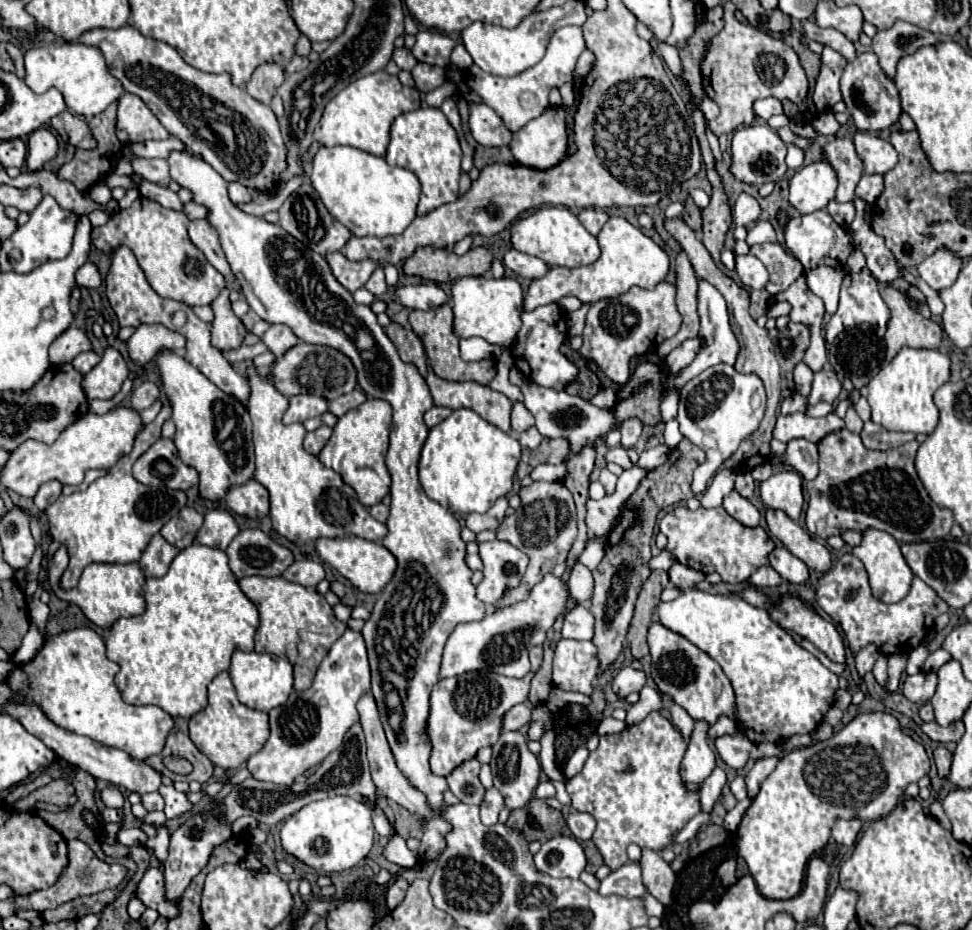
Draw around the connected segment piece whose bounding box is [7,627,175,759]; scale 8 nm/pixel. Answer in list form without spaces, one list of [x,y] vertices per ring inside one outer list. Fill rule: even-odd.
[[[79,627],[73,631],[65,631],[65,633],[47,637],[45,645],[39,649],[39,653],[31,661],[19,663],[15,667],[17,669],[13,669],[7,675],[7,685],[11,687],[15,703],[33,703],[55,725],[59,725],[71,733],[85,735],[105,747],[121,749],[121,751],[129,753],[131,757],[145,759],[145,757],[161,753],[165,747],[165,739],[175,725],[175,719],[169,713],[165,713],[161,707],[155,707],[155,705],[137,707],[137,705],[127,705],[121,699],[121,695],[115,687],[115,681],[113,681],[117,675],[117,663],[107,659],[105,641],[91,627]]]

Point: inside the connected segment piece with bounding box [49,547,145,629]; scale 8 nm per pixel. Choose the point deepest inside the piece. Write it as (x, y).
(111, 591)

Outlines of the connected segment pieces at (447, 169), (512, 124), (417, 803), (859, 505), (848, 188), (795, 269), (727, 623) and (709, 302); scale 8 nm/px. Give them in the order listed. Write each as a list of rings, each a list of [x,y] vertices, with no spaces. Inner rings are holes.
[[[435,107],[415,109],[415,111],[409,111],[409,113],[401,113],[393,121],[393,125],[391,125],[391,143],[387,147],[385,161],[391,167],[405,167],[405,169],[413,171],[419,177],[421,189],[423,189],[421,191],[423,197],[419,199],[419,205],[417,205],[417,215],[419,217],[431,213],[433,209],[437,209],[445,203],[457,201],[457,197],[459,197],[459,177],[461,177],[461,159],[463,159],[463,153],[461,153],[461,145],[459,145],[459,139],[457,139],[457,131],[453,129],[453,125],[443,115],[441,109],[435,109]]]
[[[561,27],[559,31],[553,33],[545,57],[527,71],[515,77],[497,77],[479,69],[477,65],[471,65],[465,71],[465,83],[473,89],[473,93],[481,97],[485,105],[489,105],[503,119],[509,131],[517,131],[533,117],[539,117],[549,107],[549,91],[553,87],[561,87],[565,81],[573,79],[573,69],[583,49],[585,49],[585,41],[581,27]]]
[[[365,693],[359,703],[357,703],[357,709],[359,709],[359,715],[361,715],[361,725],[365,729],[365,737],[367,737],[367,757],[369,757],[369,767],[371,767],[371,777],[373,777],[373,783],[377,787],[377,791],[381,795],[385,795],[387,799],[399,803],[401,807],[405,807],[409,813],[417,815],[419,819],[421,817],[429,817],[429,813],[433,813],[429,809],[429,805],[425,805],[425,797],[421,797],[421,793],[417,793],[417,789],[413,789],[409,785],[409,781],[405,781],[405,777],[401,777],[401,771],[397,769],[397,763],[393,761],[393,753],[389,753],[389,745],[385,741],[385,733],[383,733],[383,727],[381,727],[381,721],[379,721],[379,713],[377,713],[377,705],[375,705],[375,699],[369,693]]]
[[[847,429],[829,433],[819,443],[819,475],[807,483],[809,491],[809,509],[805,513],[805,523],[811,535],[827,539],[831,535],[841,535],[847,529],[867,529],[875,527],[891,533],[899,543],[943,539],[953,527],[953,513],[943,507],[931,507],[931,497],[927,495],[921,479],[915,471],[915,451],[917,441],[909,441],[897,449],[889,451],[871,451],[861,443],[861,437],[849,433]]]
[[[835,137],[833,141],[823,145],[823,155],[827,157],[829,165],[833,167],[839,187],[835,201],[847,203],[855,199],[855,187],[863,175],[863,163],[857,157],[855,145],[847,137]]]
[[[779,243],[753,245],[749,253],[755,255],[767,267],[769,283],[765,289],[771,295],[785,291],[797,277],[803,275],[803,265],[791,253],[787,253]]]
[[[675,561],[669,569],[669,579],[681,591],[681,595],[675,601],[661,603],[657,607],[659,621],[667,629],[689,639],[693,645],[697,645],[701,651],[705,651],[711,659],[715,659],[721,665],[735,693],[737,725],[747,735],[747,739],[751,739],[753,743],[783,743],[795,733],[813,733],[821,725],[825,713],[835,701],[833,697],[839,687],[837,675],[825,669],[815,655],[811,655],[807,649],[795,643],[785,629],[773,623],[765,609],[755,607],[743,601],[741,597],[727,597],[727,595],[713,595],[707,591],[699,591],[695,585],[705,580],[705,574],[701,571],[695,571]]]
[[[699,279],[699,287],[697,287],[697,313],[701,317],[701,327],[699,327],[699,337],[705,341],[703,347],[699,349],[697,357],[693,359],[691,365],[687,365],[685,369],[681,369],[677,375],[669,375],[665,379],[665,385],[663,385],[663,397],[673,391],[673,389],[681,389],[687,381],[691,381],[695,375],[699,375],[701,371],[717,365],[717,363],[727,363],[727,365],[735,365],[735,359],[737,359],[737,353],[739,353],[739,343],[731,331],[731,325],[729,325],[729,313],[727,313],[727,307],[725,307],[725,299],[723,295],[711,285],[707,283],[705,279]]]

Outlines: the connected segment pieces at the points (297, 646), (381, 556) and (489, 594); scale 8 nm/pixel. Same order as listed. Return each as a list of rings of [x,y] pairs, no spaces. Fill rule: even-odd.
[[[243,577],[239,585],[259,609],[261,625],[255,635],[255,651],[273,653],[289,659],[295,669],[295,691],[309,689],[323,657],[343,635],[347,625],[333,615],[333,607],[325,601],[323,595],[319,595],[317,591],[309,591],[303,585],[291,583],[283,577]]]
[[[319,537],[315,539],[315,551],[323,563],[337,569],[363,593],[379,593],[391,581],[397,569],[397,561],[393,553],[389,553],[389,549],[385,549],[381,543],[367,541],[361,537],[333,537],[333,539]]]
[[[487,541],[479,545],[483,561],[483,581],[477,585],[477,597],[485,605],[493,605],[507,589],[519,585],[525,569],[527,555],[507,541]]]

